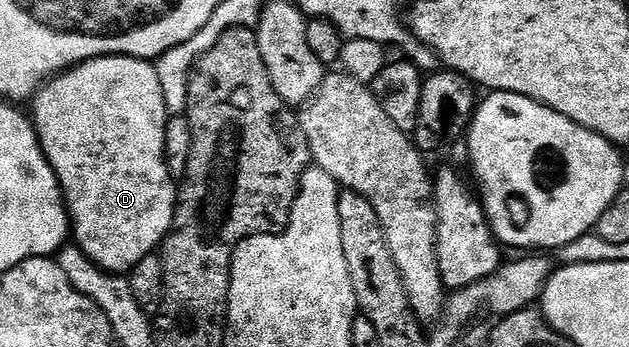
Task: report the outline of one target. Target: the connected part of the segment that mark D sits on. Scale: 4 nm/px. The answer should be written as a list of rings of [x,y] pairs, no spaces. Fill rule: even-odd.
[[[102,55],[99,59],[89,59],[86,63],[79,63],[75,67],[69,68],[67,71],[61,72],[60,75],[53,76],[42,86],[41,90],[36,95],[32,96],[31,104],[33,103],[33,111],[31,110],[31,118],[33,120],[33,127],[37,131],[37,140],[41,142],[43,153],[47,157],[47,161],[51,165],[51,169],[55,173],[55,177],[59,181],[61,190],[65,197],[65,209],[69,212],[69,222],[71,224],[71,235],[75,240],[76,246],[83,249],[83,253],[93,262],[97,267],[102,270],[112,272],[116,276],[124,276],[126,273],[132,271],[135,265],[139,265],[139,261],[149,258],[160,248],[161,244],[165,242],[165,236],[173,230],[173,206],[177,203],[177,187],[175,181],[167,173],[167,165],[165,164],[165,130],[171,118],[167,105],[163,101],[163,88],[159,86],[159,73],[156,66],[147,59],[133,59],[129,55]]]

